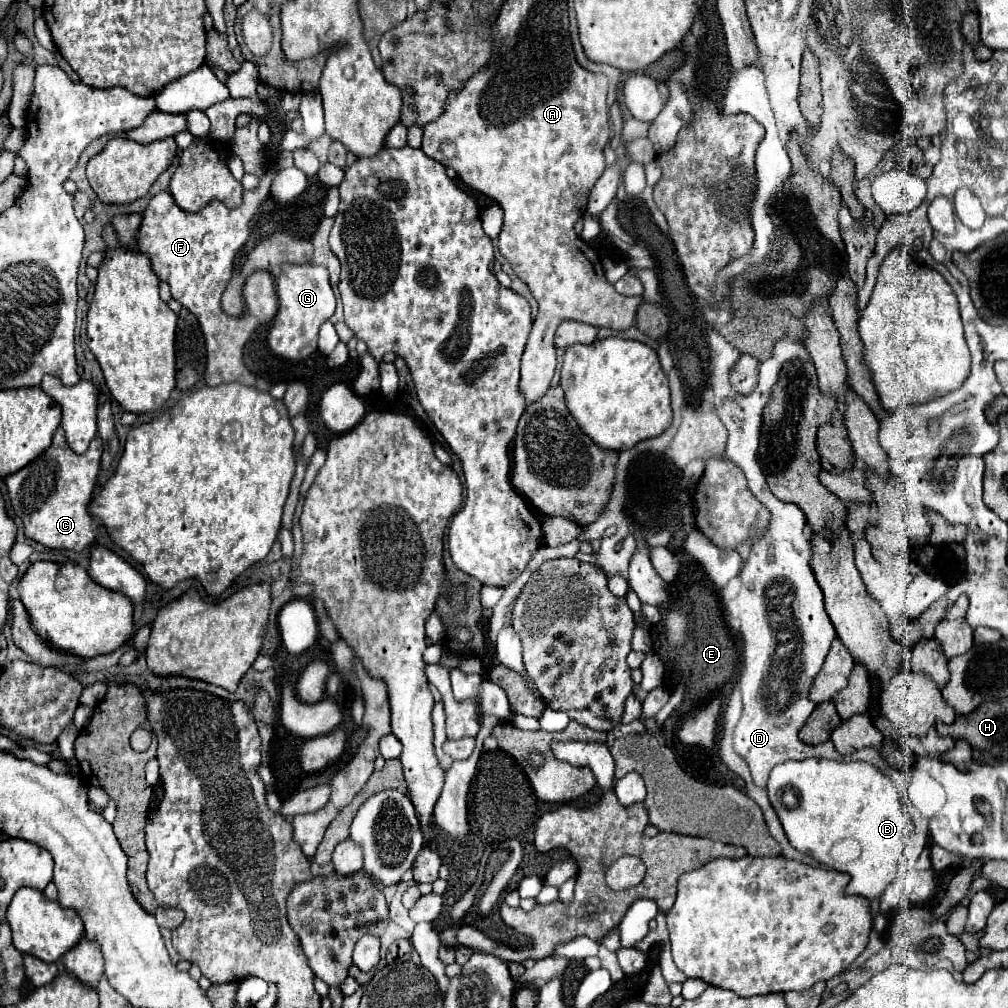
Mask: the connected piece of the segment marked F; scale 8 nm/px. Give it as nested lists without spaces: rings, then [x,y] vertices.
[[[282,151],[277,158],[277,167],[269,170],[261,177],[261,184],[255,190],[247,190],[243,194],[243,204],[235,210],[223,206],[221,202],[209,202],[201,212],[191,214],[181,210],[171,194],[159,192],[151,198],[141,228],[137,232],[137,248],[141,254],[149,256],[151,268],[159,280],[171,286],[171,294],[177,302],[181,302],[189,312],[193,312],[203,328],[203,336],[207,342],[207,370],[205,382],[207,386],[219,386],[229,382],[241,382],[245,386],[255,386],[255,376],[243,364],[243,346],[261,322],[269,322],[277,304],[273,300],[261,302],[261,310],[253,312],[253,318],[243,316],[227,316],[221,310],[221,294],[227,288],[233,276],[233,262],[239,248],[249,238],[249,222],[253,214],[259,210],[261,202],[270,194],[271,182],[281,168],[294,166],[293,153]]]

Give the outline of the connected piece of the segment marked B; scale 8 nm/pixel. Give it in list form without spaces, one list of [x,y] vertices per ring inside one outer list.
[[[827,758],[787,760],[771,770],[767,792],[789,842],[799,852],[813,856],[829,868],[851,874],[853,882],[847,892],[873,902],[895,878],[899,858],[905,858],[909,854],[907,850],[913,850],[918,858],[928,844],[928,825],[925,846],[921,846],[919,834],[915,834],[915,822],[910,816],[910,801],[904,801],[904,790],[910,785],[913,770],[903,769],[901,772],[905,772],[905,778],[895,780],[869,762],[837,762]]]

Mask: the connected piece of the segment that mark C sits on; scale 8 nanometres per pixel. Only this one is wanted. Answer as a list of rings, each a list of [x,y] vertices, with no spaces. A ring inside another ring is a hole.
[[[57,428],[49,450],[29,462],[15,474],[5,478],[5,486],[11,498],[13,512],[25,526],[25,536],[57,550],[81,552],[95,544],[97,522],[87,510],[87,502],[93,496],[93,488],[99,476],[103,442],[99,436],[93,438],[85,454],[73,454],[65,442],[65,434]]]

